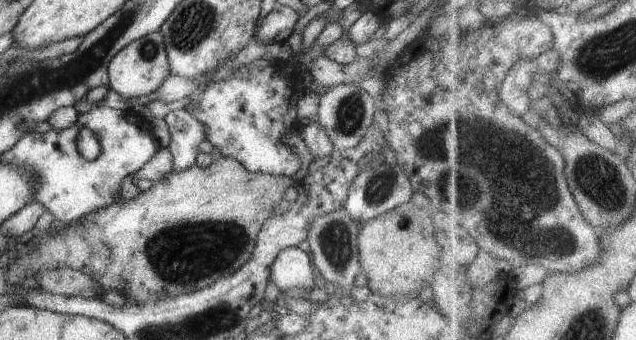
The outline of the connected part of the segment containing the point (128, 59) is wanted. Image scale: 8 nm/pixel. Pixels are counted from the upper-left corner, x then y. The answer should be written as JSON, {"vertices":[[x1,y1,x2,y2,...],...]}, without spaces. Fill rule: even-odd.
{"vertices":[[157,30,124,46,109,61,106,70,109,87,124,98,139,98,139,96,155,94,163,81,171,74,162,32]]}

